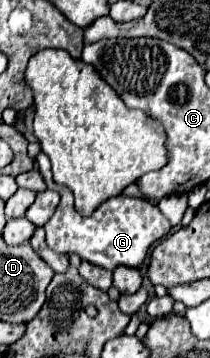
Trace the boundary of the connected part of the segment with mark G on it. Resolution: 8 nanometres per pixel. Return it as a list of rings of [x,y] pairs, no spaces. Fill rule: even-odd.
[[[39,153],[37,165],[47,183],[47,189],[53,189],[61,195],[61,203],[59,203],[55,215],[43,225],[43,229],[47,233],[47,245],[57,253],[65,253],[65,255],[77,253],[83,261],[89,261],[103,269],[115,269],[117,265],[139,267],[143,263],[149,247],[155,241],[159,241],[161,237],[165,237],[171,229],[171,223],[163,217],[163,213],[159,211],[157,205],[151,205],[145,199],[125,197],[125,195],[107,199],[105,203],[101,203],[95,209],[93,215],[83,217],[73,207],[73,193],[67,187],[57,185],[53,181],[49,157]]]

